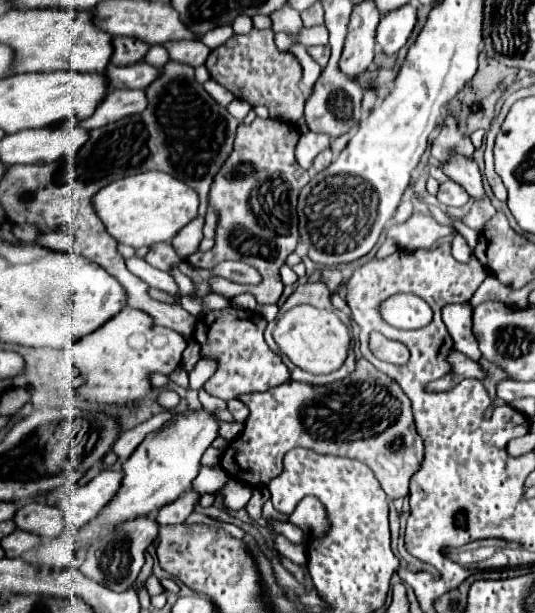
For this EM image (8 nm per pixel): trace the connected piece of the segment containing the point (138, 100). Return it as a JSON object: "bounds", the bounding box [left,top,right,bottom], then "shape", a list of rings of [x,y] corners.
{"bounds":[75,90,147,130],"shape":[[[113,90],[111,94],[105,96],[105,100],[97,106],[95,114],[75,126],[93,130],[93,128],[101,128],[109,122],[117,122],[123,120],[127,116],[133,114],[141,114],[147,108],[147,98],[143,90]]]}

